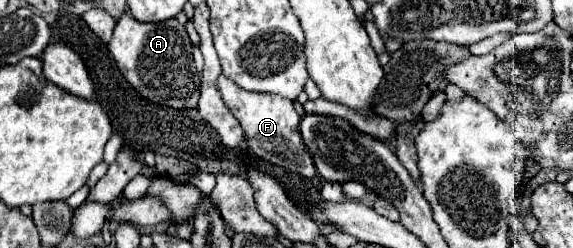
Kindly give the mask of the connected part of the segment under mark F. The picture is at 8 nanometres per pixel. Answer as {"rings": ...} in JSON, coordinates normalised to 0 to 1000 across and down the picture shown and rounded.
{"rings":[[[382,302],[379,367],[382,367],[386,399],[393,407],[393,423],[403,440],[403,456],[421,496],[421,512],[428,528],[428,577],[431,577],[431,593],[438,593],[438,609],[449,633],[455,633],[455,641],[462,641],[476,665],[490,665],[490,673],[497,673],[504,690],[515,690],[515,698],[522,698],[529,714],[539,714],[539,722],[553,706],[546,641],[543,641],[536,593],[529,585],[525,536],[522,536],[525,472],[511,440],[508,407],[501,407],[487,383],[428,367],[428,359],[414,351],[393,302]]]}

